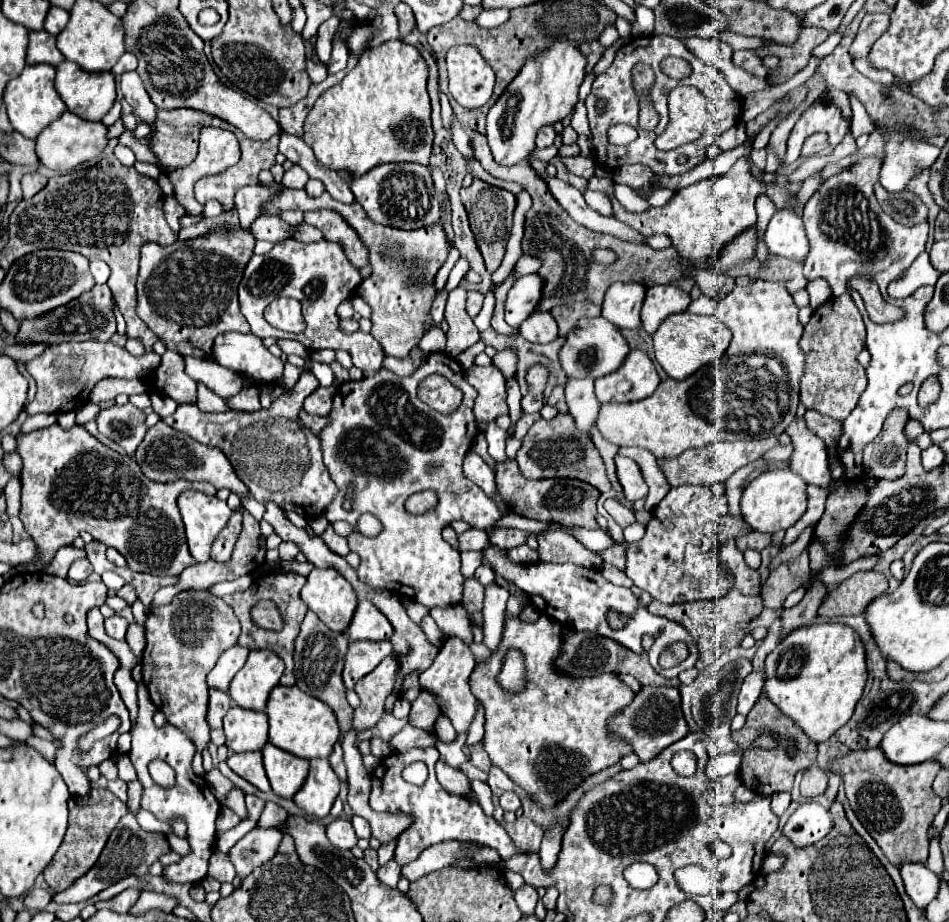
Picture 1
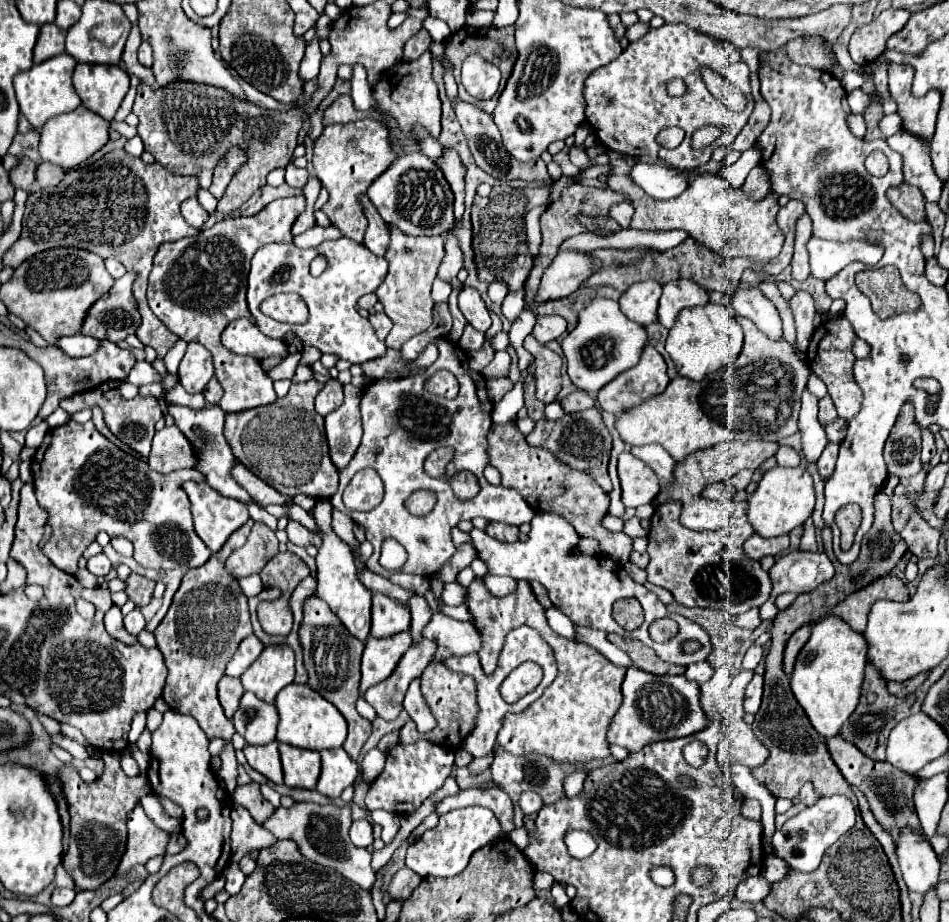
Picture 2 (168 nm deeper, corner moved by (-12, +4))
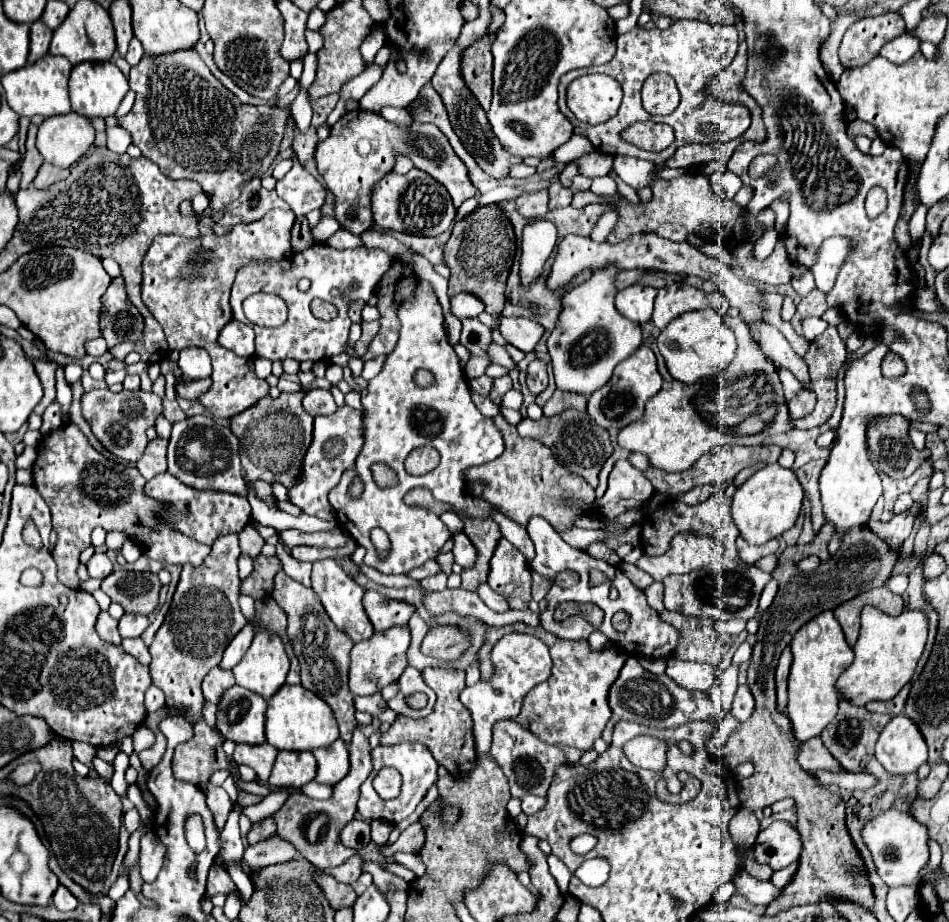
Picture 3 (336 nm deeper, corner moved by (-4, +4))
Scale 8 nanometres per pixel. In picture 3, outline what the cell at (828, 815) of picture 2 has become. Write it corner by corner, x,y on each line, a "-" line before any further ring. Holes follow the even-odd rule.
776,820
758,834
756,860
768,864
772,870
790,866
800,858
802,836
792,822

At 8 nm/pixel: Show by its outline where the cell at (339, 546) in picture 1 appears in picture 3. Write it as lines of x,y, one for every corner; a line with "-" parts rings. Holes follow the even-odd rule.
344,404
330,416
314,418
314,438
312,438
312,444
304,458
302,478
294,488
288,490
292,504
300,506
304,510
304,514
316,516
326,522
334,520
334,510
330,508
328,492
338,484
338,480
346,468
354,468
362,444
364,444
362,416
358,410

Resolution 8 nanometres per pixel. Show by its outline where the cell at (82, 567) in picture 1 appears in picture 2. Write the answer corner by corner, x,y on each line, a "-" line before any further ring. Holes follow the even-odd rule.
98,554
98,556
92,556
88,560
88,570
94,574
94,576
106,576
112,568
112,562
104,556
104,554

